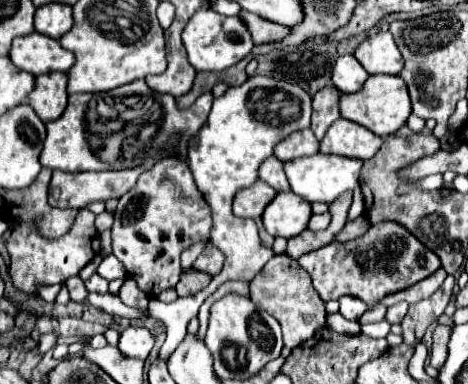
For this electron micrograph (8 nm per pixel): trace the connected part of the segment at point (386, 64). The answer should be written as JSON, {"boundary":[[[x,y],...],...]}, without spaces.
{"boundary":[[[389,32],[369,36],[357,50],[355,58],[369,74],[399,74],[403,70],[403,56]]]}

